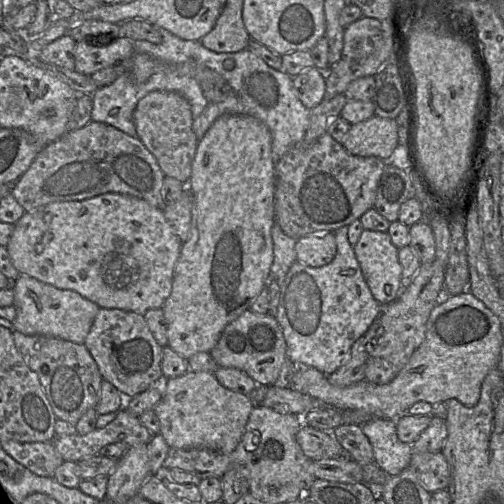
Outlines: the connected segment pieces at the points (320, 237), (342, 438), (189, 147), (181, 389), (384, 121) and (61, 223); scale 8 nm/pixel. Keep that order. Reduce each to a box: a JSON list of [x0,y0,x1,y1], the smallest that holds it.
[[295,232,337,267],[333,424,374,464],[133,91,199,184],[153,370,269,454],[342,115,398,161],[6,192,183,314]]

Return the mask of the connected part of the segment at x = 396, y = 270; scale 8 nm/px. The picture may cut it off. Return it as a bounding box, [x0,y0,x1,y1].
[353,229,403,306]

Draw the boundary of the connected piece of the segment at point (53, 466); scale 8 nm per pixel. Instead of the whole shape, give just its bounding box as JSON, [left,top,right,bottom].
[2,442,64,477]

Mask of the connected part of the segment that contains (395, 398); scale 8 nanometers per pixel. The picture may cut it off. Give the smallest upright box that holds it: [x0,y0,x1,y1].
[278,291,503,420]

